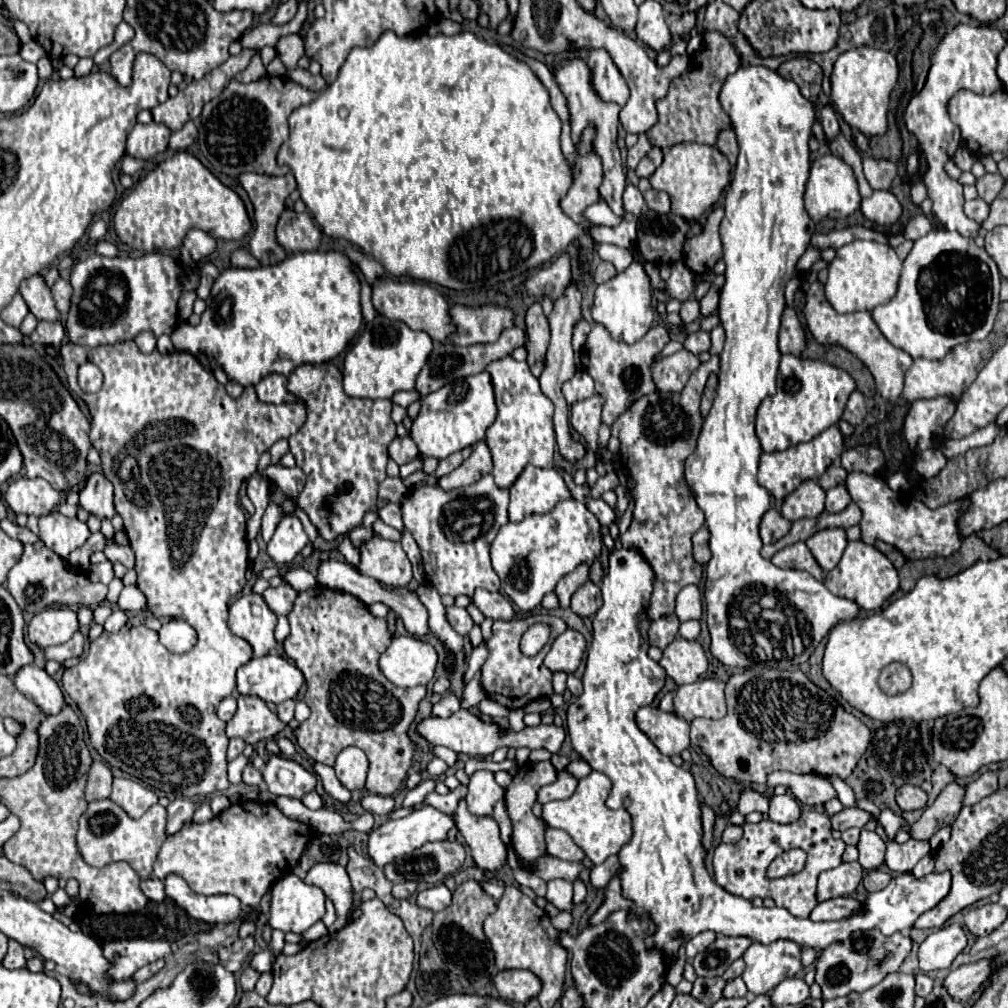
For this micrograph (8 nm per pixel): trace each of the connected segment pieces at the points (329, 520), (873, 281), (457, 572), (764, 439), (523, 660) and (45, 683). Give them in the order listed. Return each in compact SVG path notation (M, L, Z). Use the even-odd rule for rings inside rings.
M333 363L321 365L299 365L291 375L287 389L291 395L301 399L307 409L305 425L289 437L289 451L293 453L297 467L303 469L307 483L301 491L297 505L309 515L311 523L317 527L319 535L325 541L339 539L347 535L353 527L363 521L363 515L377 501L377 487L387 477L387 445L397 437L395 423L391 419L391 401L389 399L353 399L343 391L341 371Z
M851 241L837 249L829 265L829 279L825 283L825 297L837 313L873 311L877 305L887 303L897 293L901 261L893 247L877 241Z
M491 475L463 489L443 491L439 485L421 485L407 495L401 505L403 523L421 549L427 581L441 595L473 597L477 587L499 591L499 577L491 567L489 547L495 533L509 521L507 505L509 491L497 487Z
M783 355L777 373L777 393L775 397L767 397L757 409L757 437L763 451L785 451L837 425L853 391L855 381L847 371L823 361Z
M531 615L529 619L513 619L513 621L493 621L493 635L491 639L485 641L487 649L489 649L489 657L481 667L481 687L485 689L485 695L489 695L493 701L497 701L499 705L507 707L507 709L521 709L525 707L529 701L535 701L539 697L551 697L553 689L551 689L551 671L543 665L543 657L547 655L547 651L551 649L553 641L567 629L565 621L553 615ZM535 623L545 623L551 627L551 637L545 643L545 647L535 655L535 657L527 657L521 653L519 649L519 641L523 637L523 633L535 625Z
M25 665L19 669L19 673L15 673L13 683L27 699L37 703L43 713L53 715L61 711L63 693L59 685L45 673L45 669L39 669L37 665Z

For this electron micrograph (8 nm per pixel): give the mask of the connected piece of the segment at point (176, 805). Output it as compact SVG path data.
M175 799L169 803L167 807L167 835L177 833L181 829L181 825L191 819L195 813L195 803L191 799Z

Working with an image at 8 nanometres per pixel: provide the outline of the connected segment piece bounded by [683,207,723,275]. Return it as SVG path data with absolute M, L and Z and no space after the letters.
M717 207L709 213L701 235L687 239L683 245L685 253L685 265L701 275L713 269L713 265L723 257L723 247L721 247L721 237L719 237L719 225L723 219L723 207Z

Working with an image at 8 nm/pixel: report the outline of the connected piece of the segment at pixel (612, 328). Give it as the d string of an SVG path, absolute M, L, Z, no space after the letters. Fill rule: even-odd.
M633 261L625 271L617 273L607 283L597 285L595 297L593 297L593 309L591 315L597 323L601 323L615 341L635 343L641 339L653 321L653 309L651 309L651 283L641 263Z

